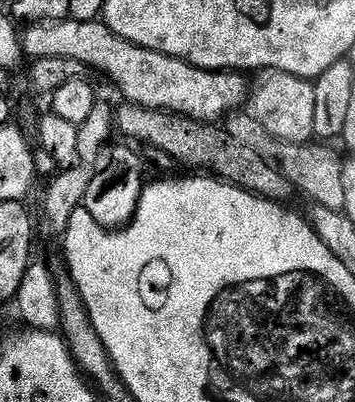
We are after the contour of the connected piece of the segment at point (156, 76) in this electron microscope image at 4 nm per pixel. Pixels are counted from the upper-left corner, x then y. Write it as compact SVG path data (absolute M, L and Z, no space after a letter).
M67 17L61 21L31 23L25 30L21 32L22 49L31 60L70 58L82 62L92 71L103 71L118 86L125 102L145 107L147 111L171 111L198 119L201 123L212 123L225 120L227 115L239 110L252 90L251 84L246 84L245 74L203 71L162 51L144 49L112 33L112 29L108 29L102 21L81 23Z

